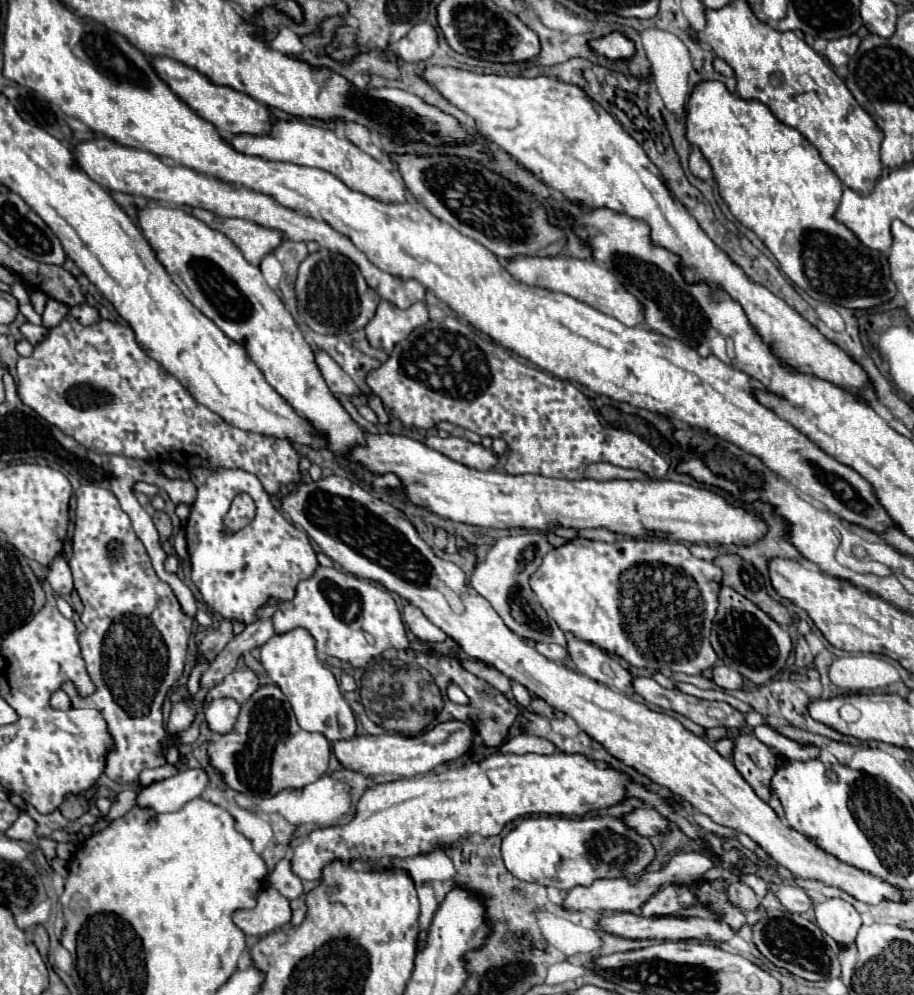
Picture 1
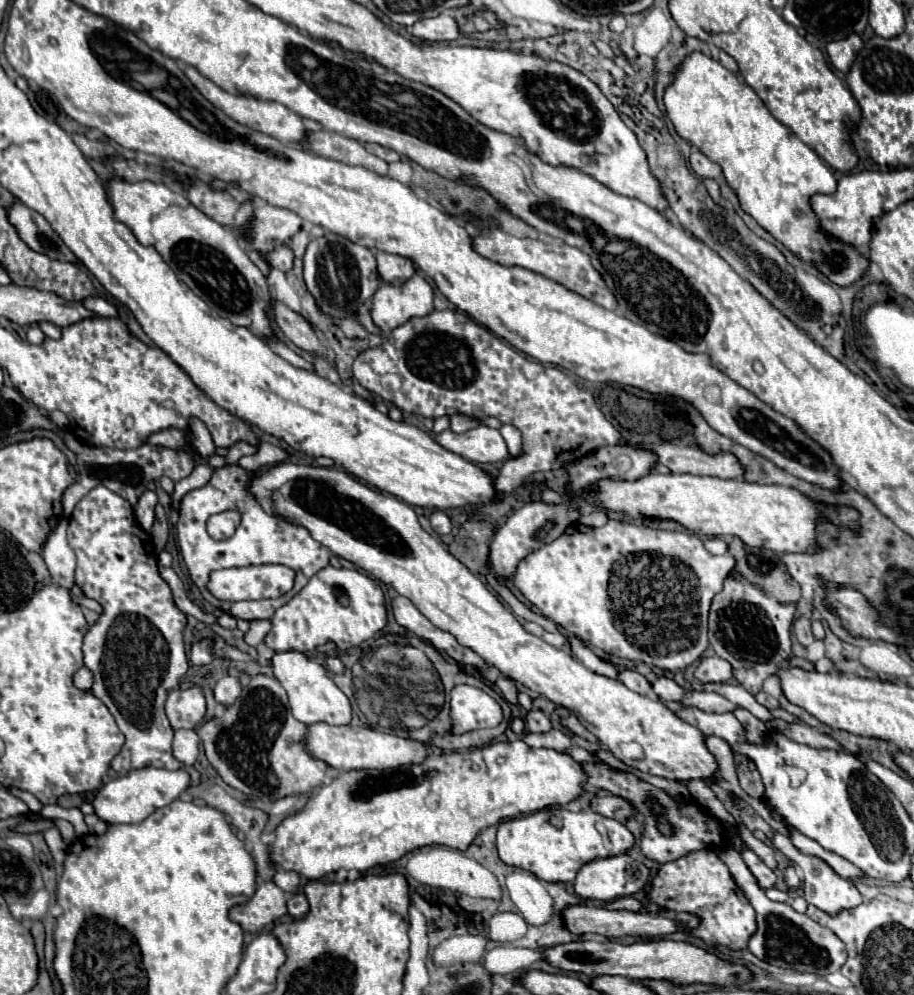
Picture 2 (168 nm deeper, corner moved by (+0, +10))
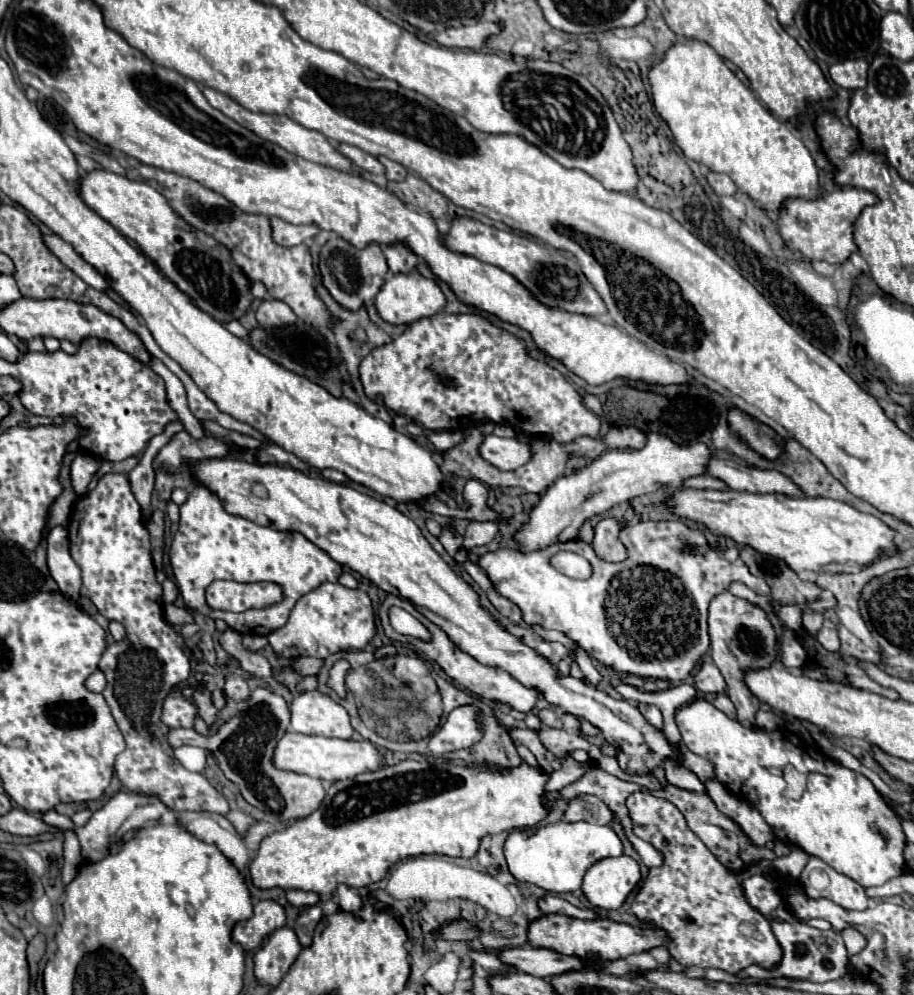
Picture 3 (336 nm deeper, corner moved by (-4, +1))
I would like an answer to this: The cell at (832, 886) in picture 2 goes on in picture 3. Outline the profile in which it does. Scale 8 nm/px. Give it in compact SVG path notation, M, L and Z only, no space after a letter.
M817 856L809 858L799 876L799 882L805 894L813 900L827 898L847 910L865 910L869 906L869 898L865 896L863 886L853 882L845 874L839 874Z

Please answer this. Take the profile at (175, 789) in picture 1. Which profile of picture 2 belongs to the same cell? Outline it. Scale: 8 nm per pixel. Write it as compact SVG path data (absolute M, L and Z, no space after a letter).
M157 767L137 769L125 777L115 777L107 785L103 785L93 801L93 809L95 809L95 815L103 819L107 825L141 823L153 811L175 801L183 791L189 789L189 785L191 785L191 779L181 769L179 771L167 771L167 769L157 769Z

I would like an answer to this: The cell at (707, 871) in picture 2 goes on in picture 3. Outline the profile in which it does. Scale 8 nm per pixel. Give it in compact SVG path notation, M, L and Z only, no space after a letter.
M649 792L627 798L633 832L653 844L665 858L661 868L651 868L643 888L633 900L633 912L641 922L669 932L671 956L683 966L721 968L737 974L749 964L773 966L781 948L773 938L767 918L745 900L741 882L729 872L707 846L689 830L683 814L667 800Z

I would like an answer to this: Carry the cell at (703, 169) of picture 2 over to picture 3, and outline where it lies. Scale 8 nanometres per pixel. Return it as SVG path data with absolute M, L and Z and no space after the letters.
M707 172L707 182L709 182L709 186L715 190L715 194L717 196L733 196L735 194L735 190L737 190L737 186L733 184L733 180L727 176L727 174L717 174L717 172Z

